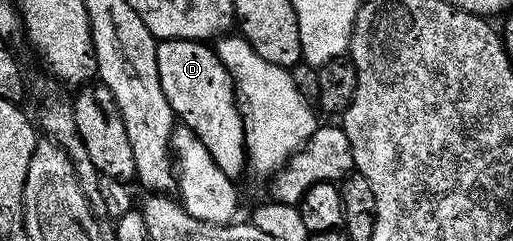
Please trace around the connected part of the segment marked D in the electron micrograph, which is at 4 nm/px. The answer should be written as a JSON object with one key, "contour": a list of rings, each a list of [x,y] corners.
{"contour":[[[164,38],[156,44],[155,51],[159,82],[169,99],[170,109],[197,135],[217,167],[227,177],[239,178],[247,167],[246,133],[234,81],[227,69],[214,50],[199,41]]]}

